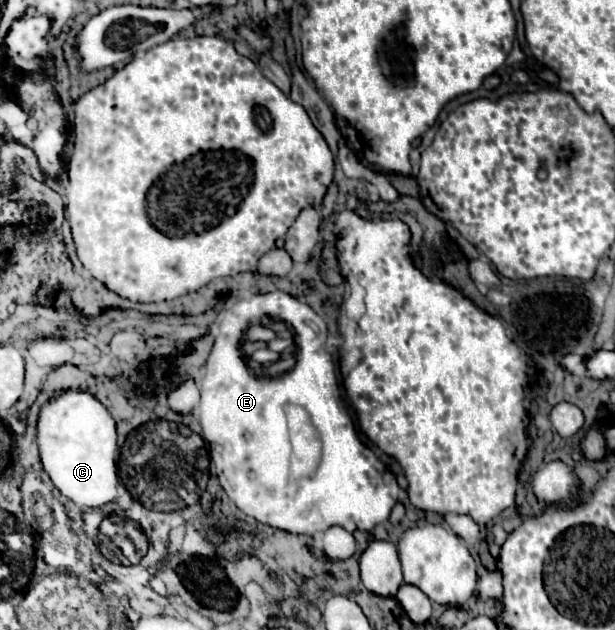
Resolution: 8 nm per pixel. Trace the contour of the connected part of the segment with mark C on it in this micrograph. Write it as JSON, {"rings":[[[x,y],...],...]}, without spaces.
{"rings":[[[70,389],[64,391],[62,395],[50,397],[40,409],[36,431],[38,431],[38,449],[44,471],[48,473],[48,477],[64,497],[78,503],[80,507],[100,507],[114,501],[118,487],[116,457],[120,453],[116,443],[116,421],[94,395],[82,389]]]}

